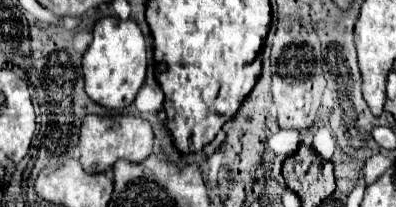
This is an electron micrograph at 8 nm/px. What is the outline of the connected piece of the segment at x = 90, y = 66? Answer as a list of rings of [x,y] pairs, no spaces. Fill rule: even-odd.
[[[103,16],[93,26],[93,42],[83,54],[83,74],[85,74],[85,92],[101,106],[109,110],[121,110],[129,106],[143,80],[147,70],[147,44],[139,24],[133,18],[119,20],[117,16]]]

